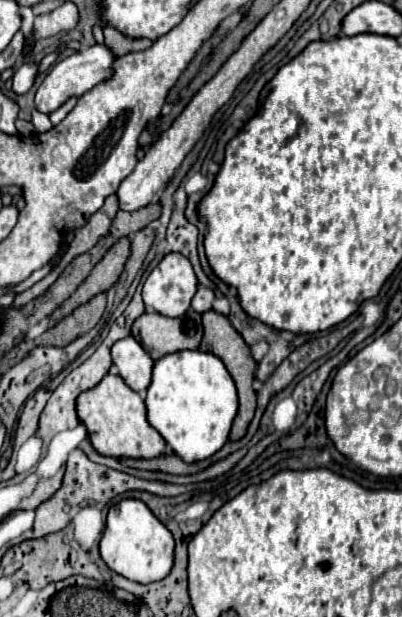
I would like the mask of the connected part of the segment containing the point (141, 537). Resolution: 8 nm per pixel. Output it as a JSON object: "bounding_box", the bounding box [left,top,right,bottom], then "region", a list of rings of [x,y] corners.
{"bounding_box":[101,498,175,584],"region":[[[127,498],[109,508],[107,524],[101,538],[101,558],[113,572],[139,584],[159,582],[171,572],[173,556],[175,556],[173,534],[147,508],[145,502]]]}

